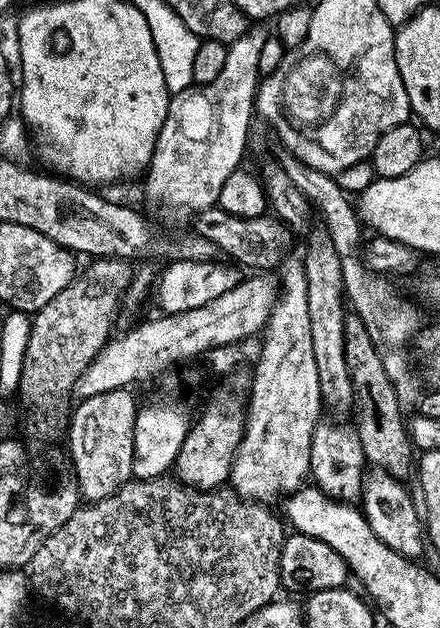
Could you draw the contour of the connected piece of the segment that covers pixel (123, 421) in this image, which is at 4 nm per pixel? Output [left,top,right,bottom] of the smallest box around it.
[66,387,138,501]

